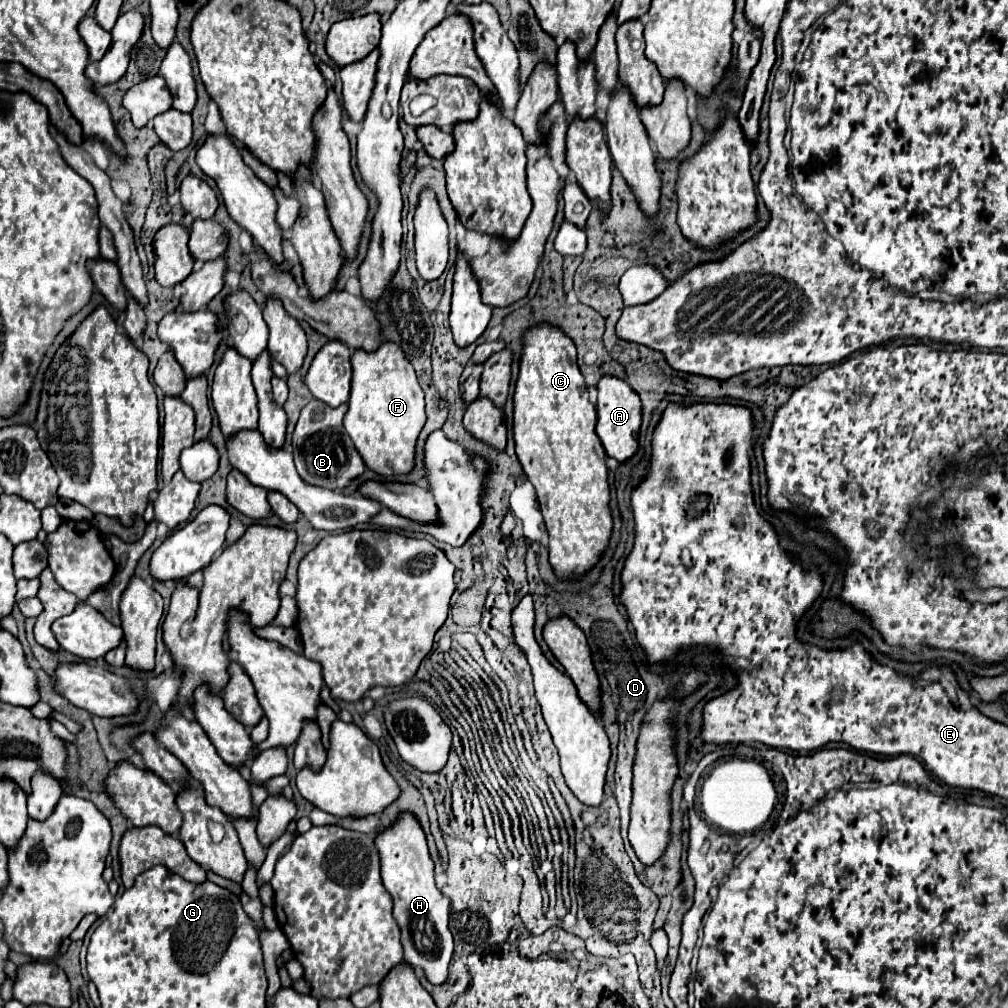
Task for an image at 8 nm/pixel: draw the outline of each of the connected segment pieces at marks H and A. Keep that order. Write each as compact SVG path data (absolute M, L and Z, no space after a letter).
M399 812L397 820L391 826L387 826L387 828L383 828L383 832L375 834L375 846L377 846L379 858L381 858L383 884L393 898L393 918L397 920L397 924L401 928L401 944L405 950L403 960L411 966L423 968L429 982L441 984L447 978L447 966L449 966L449 960L453 954L453 934L449 932L449 900L435 886L435 880L433 880L435 862L429 854L427 838L425 838L425 832L423 832L417 816L413 812Z
M601 376L597 382L599 398L597 398L597 436L603 442L603 448L609 456L617 458L619 462L627 460L637 452L639 446L639 428L641 428L641 400L637 392L617 376Z

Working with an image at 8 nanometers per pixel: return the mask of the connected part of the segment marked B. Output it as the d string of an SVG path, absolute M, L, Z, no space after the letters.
M311 400L299 416L299 422L293 432L293 458L299 476L321 488L329 490L341 490L347 486L347 482L365 470L365 462L361 460L357 448L349 440L345 428L343 428L343 414L347 412L347 404L341 404L337 408L329 408L325 402Z

